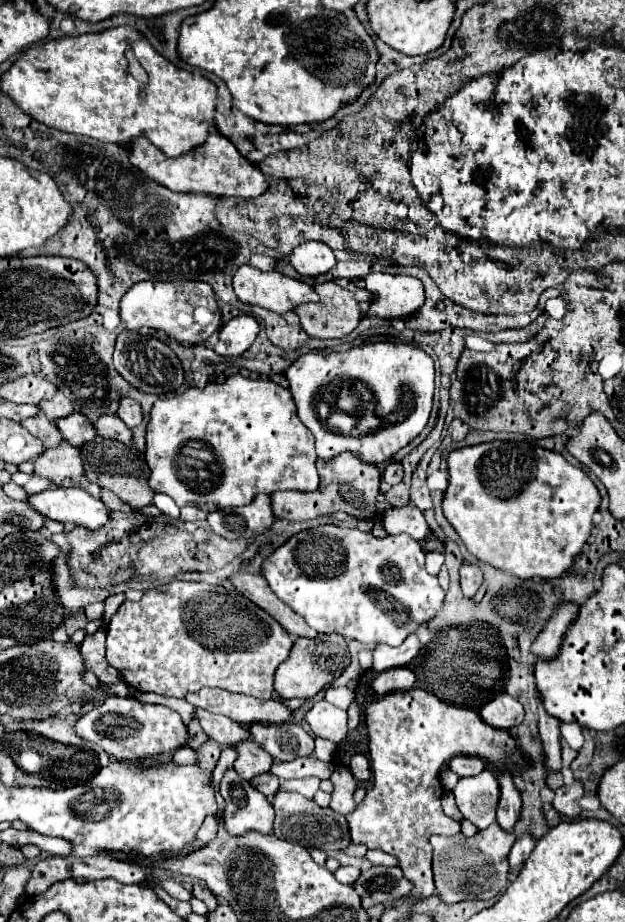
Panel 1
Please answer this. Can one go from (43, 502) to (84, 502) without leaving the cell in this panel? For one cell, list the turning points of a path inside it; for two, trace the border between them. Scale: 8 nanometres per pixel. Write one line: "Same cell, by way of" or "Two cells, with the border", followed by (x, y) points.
Same cell, by way of (64, 503)

